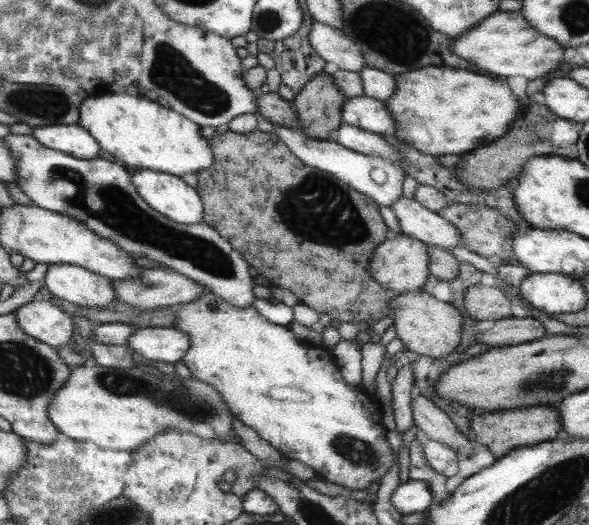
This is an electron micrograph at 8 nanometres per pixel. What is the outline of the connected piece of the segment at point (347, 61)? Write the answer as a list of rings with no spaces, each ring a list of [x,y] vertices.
[[[313,21],[311,25],[308,33],[309,45],[323,58],[328,68],[356,73],[359,68],[365,68],[361,51],[339,30],[321,22]]]

